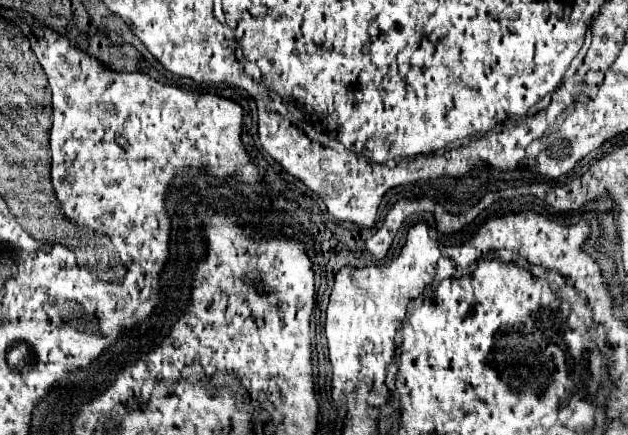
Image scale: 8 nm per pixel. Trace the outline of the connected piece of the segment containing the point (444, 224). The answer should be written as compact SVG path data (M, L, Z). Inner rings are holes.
M439 202L433 206L433 216L437 220L437 230L443 234L453 234L453 232L459 232L463 228L463 212L451 214Z

